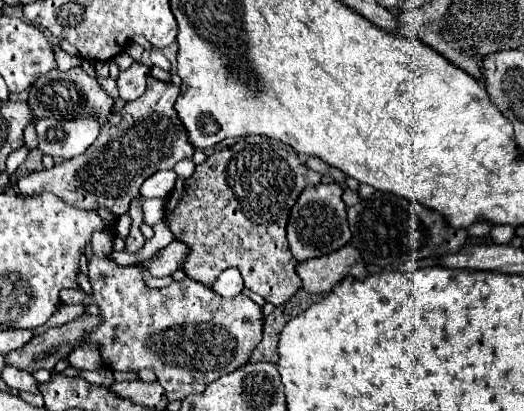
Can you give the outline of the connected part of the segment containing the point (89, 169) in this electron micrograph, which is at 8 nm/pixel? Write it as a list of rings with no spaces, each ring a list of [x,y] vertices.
[[[149,76],[145,94],[133,102],[127,102],[119,112],[115,110],[113,116],[107,118],[99,138],[89,146],[89,150],[85,154],[65,160],[65,162],[53,166],[51,170],[31,172],[31,174],[23,176],[17,182],[19,194],[33,196],[33,194],[51,192],[75,208],[83,208],[83,210],[107,208],[117,216],[125,214],[129,210],[129,202],[135,196],[139,196],[139,186],[141,186],[141,182],[145,182],[145,178],[149,178],[157,170],[173,168],[183,158],[193,158],[195,148],[189,142],[189,134],[185,134],[185,128],[181,126],[181,122],[177,118],[177,110],[173,110],[173,102],[177,100],[177,94],[179,94],[179,86],[175,86],[173,82],[161,82],[161,80],[155,80]]]

